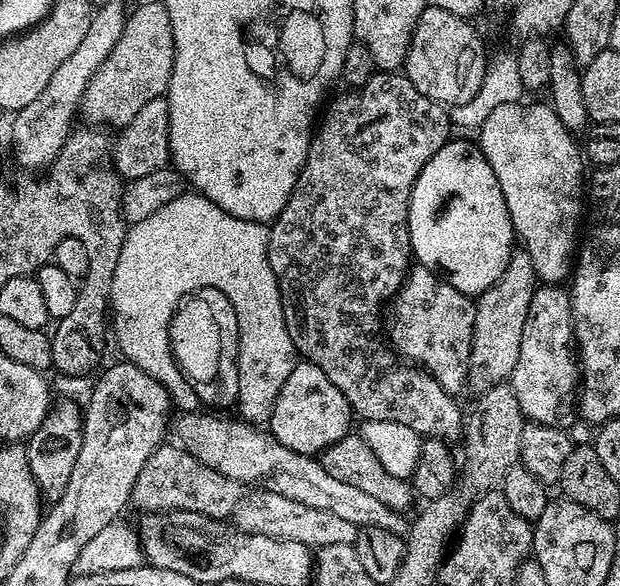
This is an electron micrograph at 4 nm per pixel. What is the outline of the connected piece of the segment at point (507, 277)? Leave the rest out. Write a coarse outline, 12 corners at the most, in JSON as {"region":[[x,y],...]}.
{"region":[[517,247],[476,298],[468,384],[515,371],[538,284]]}

